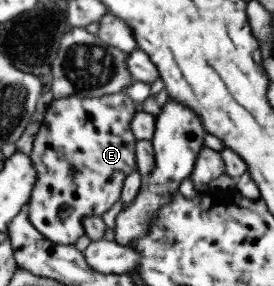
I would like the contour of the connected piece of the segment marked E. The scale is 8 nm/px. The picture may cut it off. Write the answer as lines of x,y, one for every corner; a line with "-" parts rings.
116,93
100,98
80,98
78,95
54,99
45,113
31,152
39,180
28,204
32,225
52,242
74,245
87,232
84,220
101,217
118,204
128,176
137,169
137,145
132,121
140,111
139,104
127,93

